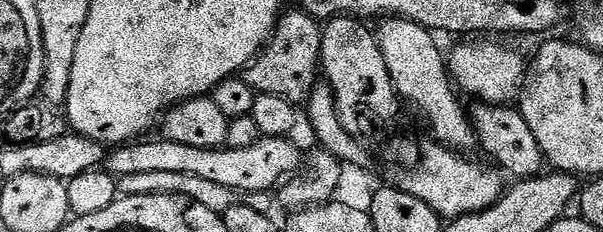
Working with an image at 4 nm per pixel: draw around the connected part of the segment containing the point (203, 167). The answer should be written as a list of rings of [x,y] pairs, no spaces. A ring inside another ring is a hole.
[[[263,136],[252,146],[240,148],[201,148],[183,146],[165,138],[142,138],[107,151],[105,171],[117,178],[128,174],[192,174],[192,178],[204,178],[220,186],[228,186],[233,192],[270,192],[303,167],[304,152],[284,136]]]

